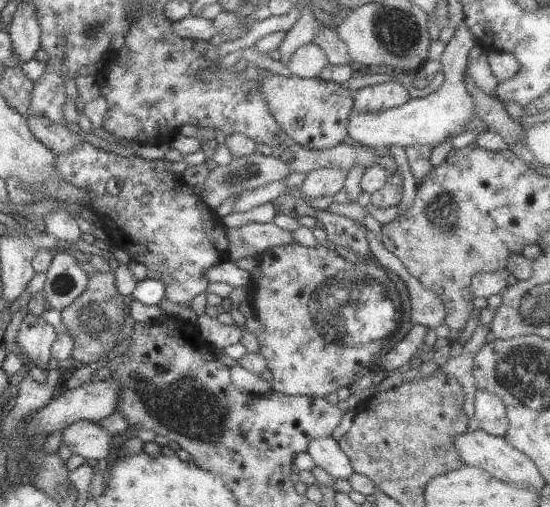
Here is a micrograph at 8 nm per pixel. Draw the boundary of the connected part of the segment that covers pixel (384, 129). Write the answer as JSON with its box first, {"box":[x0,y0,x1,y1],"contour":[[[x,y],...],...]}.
{"box":[348,21,476,147],"contour":[[[462,21],[439,60],[442,64],[442,72],[446,76],[442,86],[425,98],[409,100],[394,109],[376,111],[376,113],[358,113],[353,110],[350,120],[348,120],[348,135],[352,137],[353,141],[369,147],[390,147],[392,145],[408,147],[414,144],[430,144],[435,147],[450,135],[462,133],[462,129],[470,121],[476,119],[474,98],[468,94],[465,86],[469,51],[476,45],[476,39]]]}

